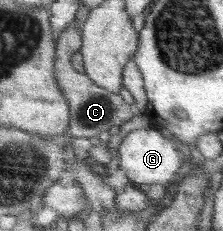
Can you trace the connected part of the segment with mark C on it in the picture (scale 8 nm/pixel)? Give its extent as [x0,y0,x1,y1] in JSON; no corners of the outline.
[56,20,136,137]

